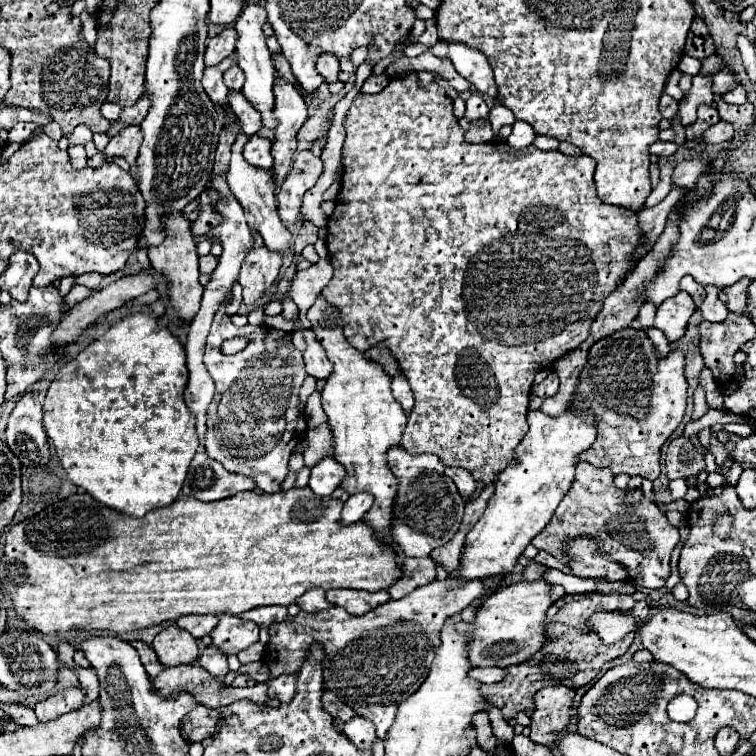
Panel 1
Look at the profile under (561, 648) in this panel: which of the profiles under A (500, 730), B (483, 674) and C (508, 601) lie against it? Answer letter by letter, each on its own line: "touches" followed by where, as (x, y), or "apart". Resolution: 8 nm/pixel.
A: touches (500, 711)
B: touches (497, 681)
C: touches (543, 645)

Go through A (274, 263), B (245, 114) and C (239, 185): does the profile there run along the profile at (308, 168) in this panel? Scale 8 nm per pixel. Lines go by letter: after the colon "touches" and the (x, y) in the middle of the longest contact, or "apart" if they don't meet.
A: apart
B: apart
C: touches (278, 212)

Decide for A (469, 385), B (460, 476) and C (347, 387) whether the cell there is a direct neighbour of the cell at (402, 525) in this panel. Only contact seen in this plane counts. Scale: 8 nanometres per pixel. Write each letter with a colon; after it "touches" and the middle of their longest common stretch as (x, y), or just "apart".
A: touches (425, 453)
B: touches (454, 484)
C: touches (395, 495)

